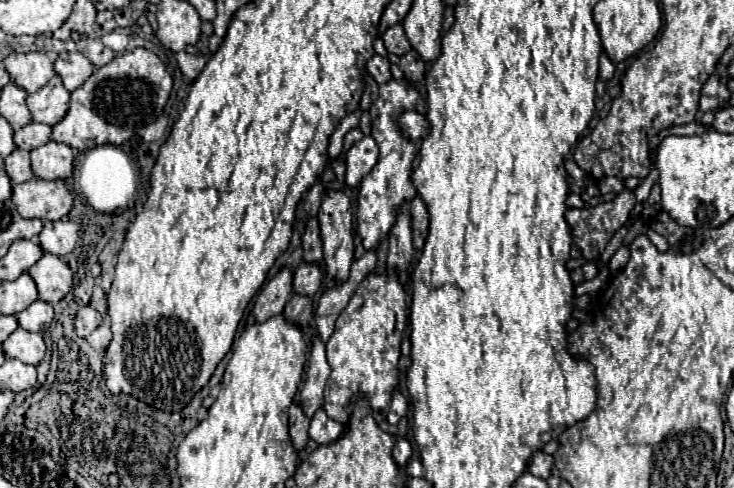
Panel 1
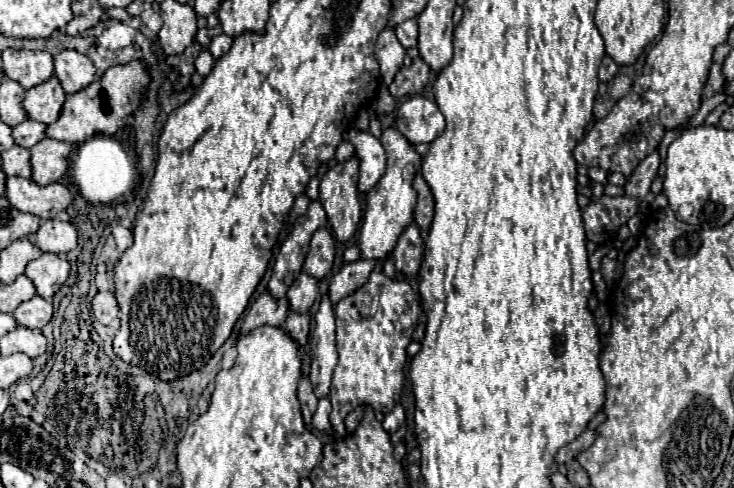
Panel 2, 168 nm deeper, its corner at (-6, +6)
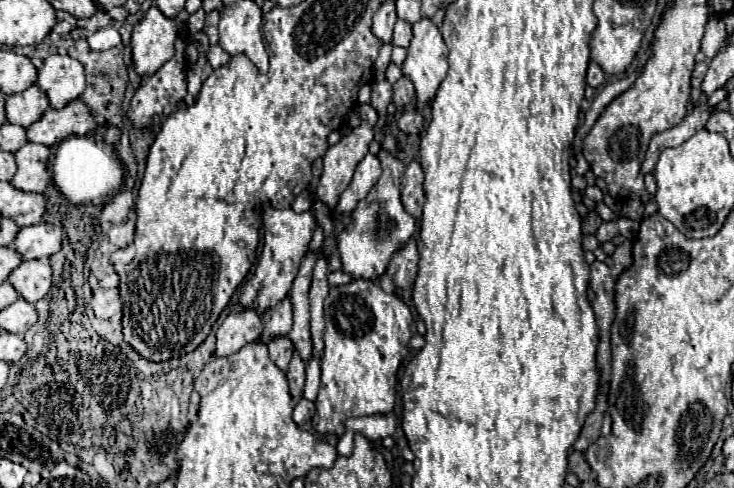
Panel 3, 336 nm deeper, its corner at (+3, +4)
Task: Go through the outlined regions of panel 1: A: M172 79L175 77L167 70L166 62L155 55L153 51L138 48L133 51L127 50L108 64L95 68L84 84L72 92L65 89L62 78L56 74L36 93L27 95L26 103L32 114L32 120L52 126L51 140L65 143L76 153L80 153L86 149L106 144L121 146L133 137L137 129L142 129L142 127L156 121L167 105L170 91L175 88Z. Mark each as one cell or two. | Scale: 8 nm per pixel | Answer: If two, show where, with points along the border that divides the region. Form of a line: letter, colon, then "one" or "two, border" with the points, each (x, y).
A: two, border (70, 92), (67, 110), (59, 121), (52, 126)

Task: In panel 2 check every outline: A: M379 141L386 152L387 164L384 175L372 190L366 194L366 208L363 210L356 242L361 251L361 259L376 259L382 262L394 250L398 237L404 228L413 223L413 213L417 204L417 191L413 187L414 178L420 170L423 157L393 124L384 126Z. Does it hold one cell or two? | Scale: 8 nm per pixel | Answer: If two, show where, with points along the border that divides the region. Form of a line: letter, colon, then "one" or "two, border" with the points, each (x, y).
A: one

